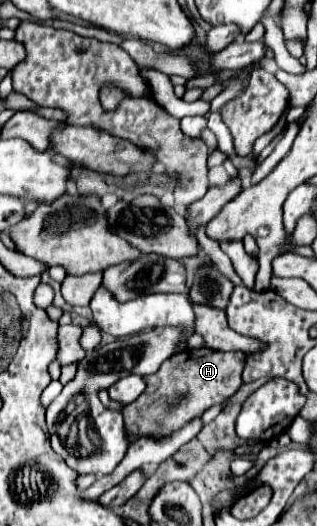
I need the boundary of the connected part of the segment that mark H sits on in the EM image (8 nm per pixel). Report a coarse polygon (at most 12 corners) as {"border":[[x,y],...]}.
{"border":[[241,351],[169,357],[123,409],[127,439],[169,435],[241,387]]}

